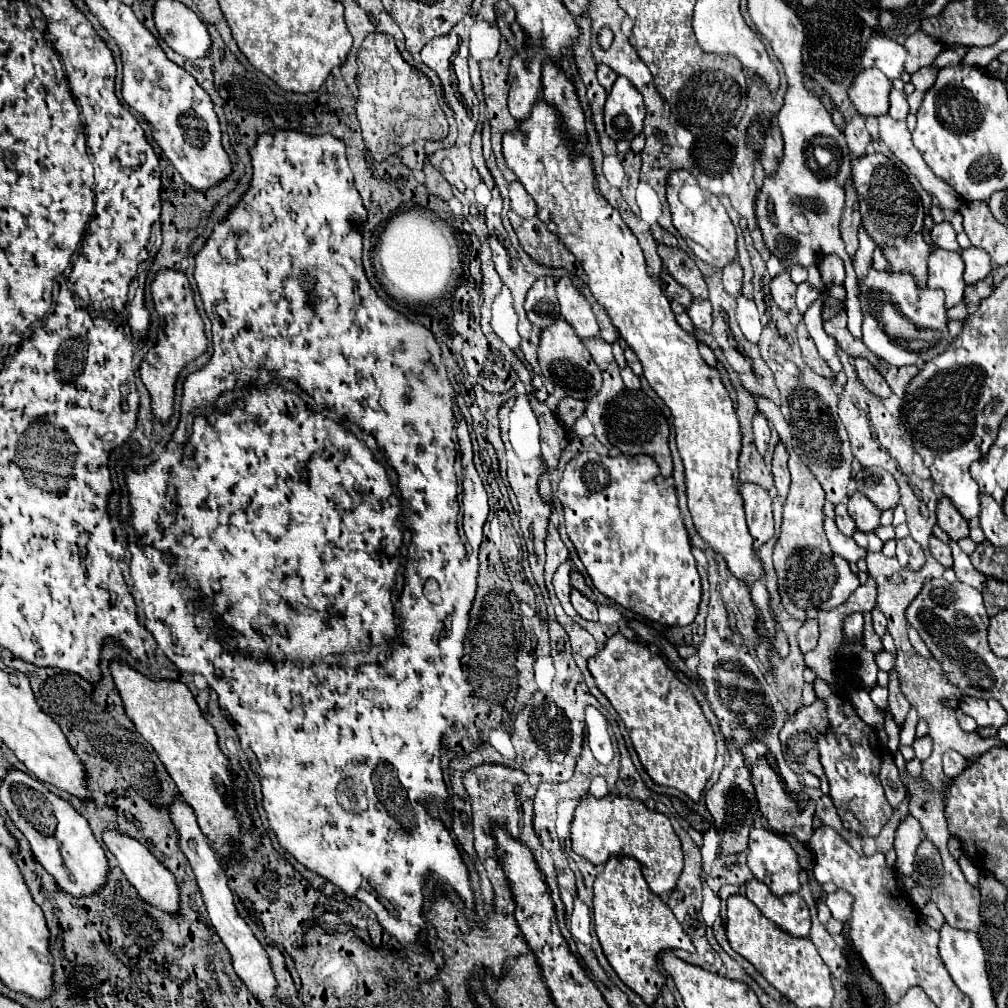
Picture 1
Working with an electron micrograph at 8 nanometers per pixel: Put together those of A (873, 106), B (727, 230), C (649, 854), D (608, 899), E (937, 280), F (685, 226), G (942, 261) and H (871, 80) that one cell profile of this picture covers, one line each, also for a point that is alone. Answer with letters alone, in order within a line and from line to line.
A H
B F
C
D
E G

